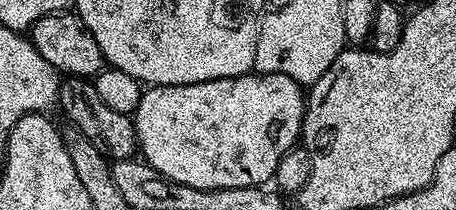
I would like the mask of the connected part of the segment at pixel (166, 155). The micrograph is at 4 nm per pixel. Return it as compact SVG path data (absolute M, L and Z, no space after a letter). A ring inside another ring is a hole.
M251 71L239 77L212 79L204 83L152 85L143 92L132 115L138 136L138 153L141 160L160 171L160 175L176 183L188 183L188 187L265 186L273 182L282 156L299 144L306 99L307 94L299 82L279 73Z

